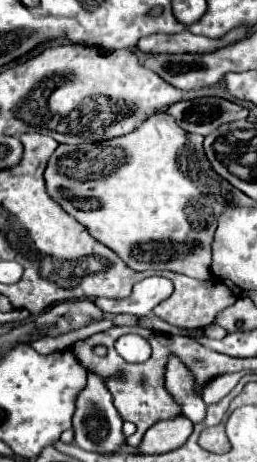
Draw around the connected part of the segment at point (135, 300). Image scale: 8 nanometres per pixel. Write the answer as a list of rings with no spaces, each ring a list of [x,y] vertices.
[[[150,276],[144,278],[140,284],[136,284],[138,296],[130,296],[126,300],[106,300],[106,298],[96,298],[94,304],[104,312],[104,314],[138,314],[138,316],[148,316],[150,310],[162,302],[166,296],[172,294],[172,282],[168,278],[160,276]]]

